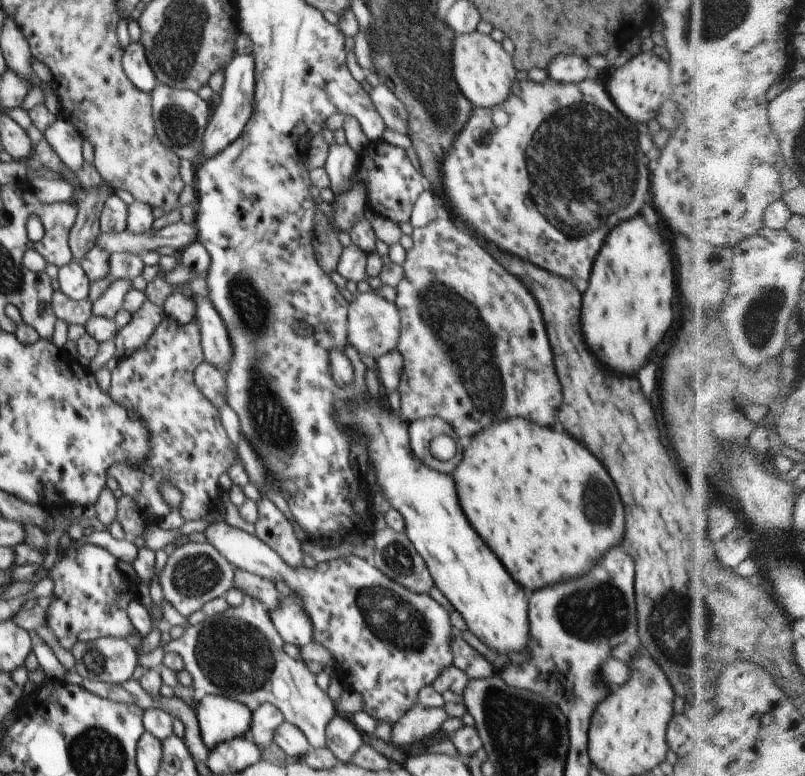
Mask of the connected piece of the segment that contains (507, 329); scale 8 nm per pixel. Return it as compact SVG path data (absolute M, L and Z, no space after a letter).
M442 214L428 226L414 227L411 238L413 240L412 248L406 252L406 260L402 262L404 278L396 286L397 296L394 303L402 322L397 350L403 358L403 368L397 390L400 394L400 410L407 423L436 416L442 418L444 422L448 422L461 439L466 436L474 436L476 432L480 432L492 424L497 424L500 420L512 418L512 416L528 418L528 420L536 422L538 426L552 426L558 420L558 408L562 404L562 388L560 388L560 382L558 382L558 376L554 370L554 356L550 350L548 336L546 336L540 306L537 306L536 300L528 292L528 288L516 276L512 276L508 270L504 270L504 266L498 260L494 260L494 256L488 250L484 250L468 234L468 231L461 228L447 215Z

